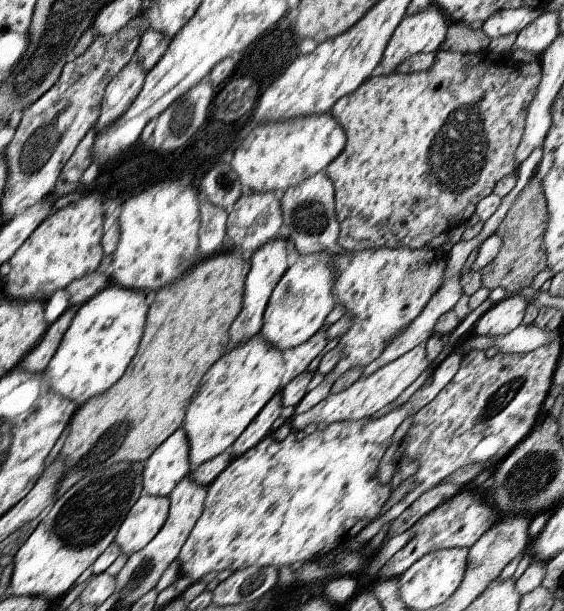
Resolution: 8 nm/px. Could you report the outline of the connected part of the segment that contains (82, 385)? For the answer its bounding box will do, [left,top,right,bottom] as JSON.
[44,282,148,407]

